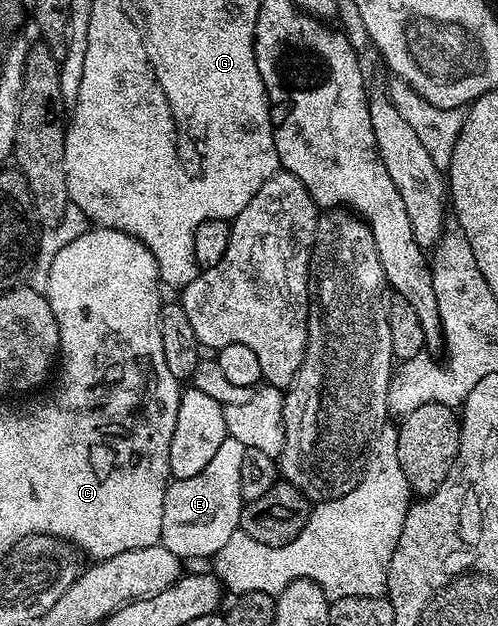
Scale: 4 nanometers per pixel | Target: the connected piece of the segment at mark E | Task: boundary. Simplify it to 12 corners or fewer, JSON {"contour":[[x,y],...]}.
{"contour":[[227,436],[168,484],[160,545],[211,559],[240,532],[241,463]]}

